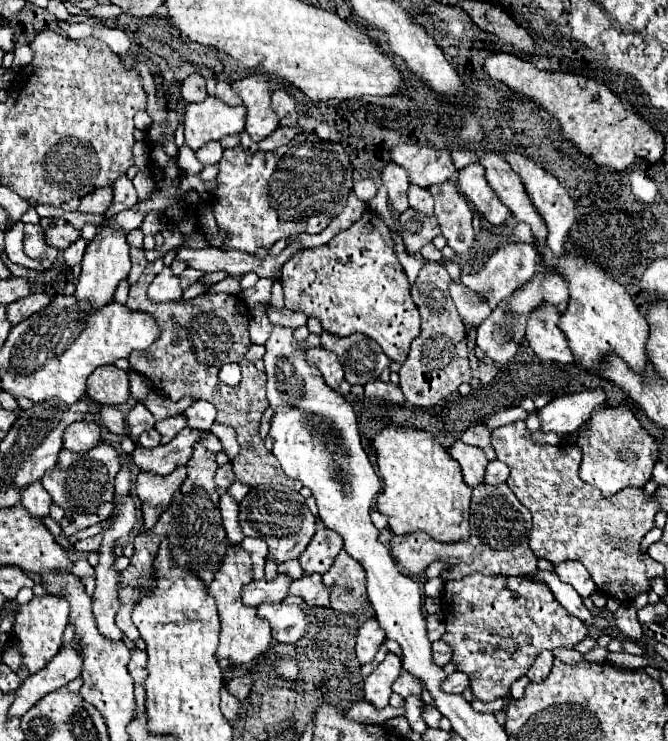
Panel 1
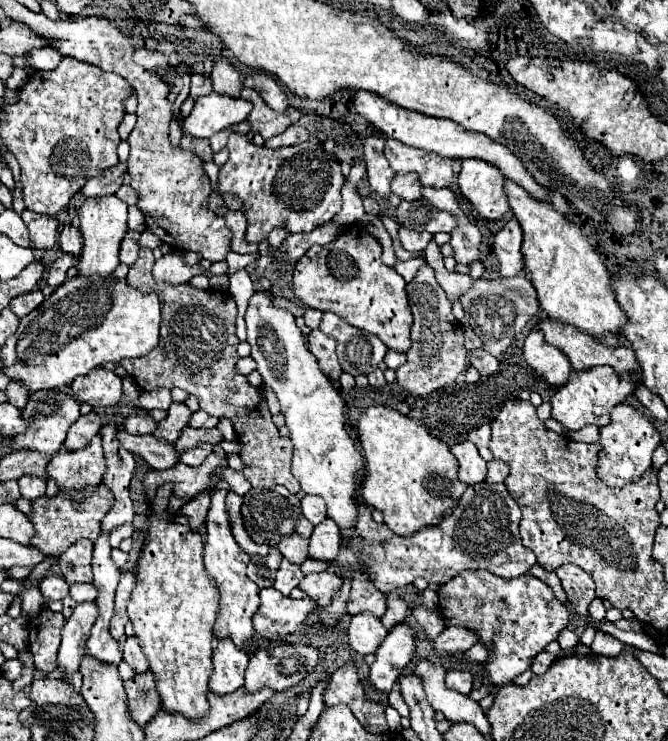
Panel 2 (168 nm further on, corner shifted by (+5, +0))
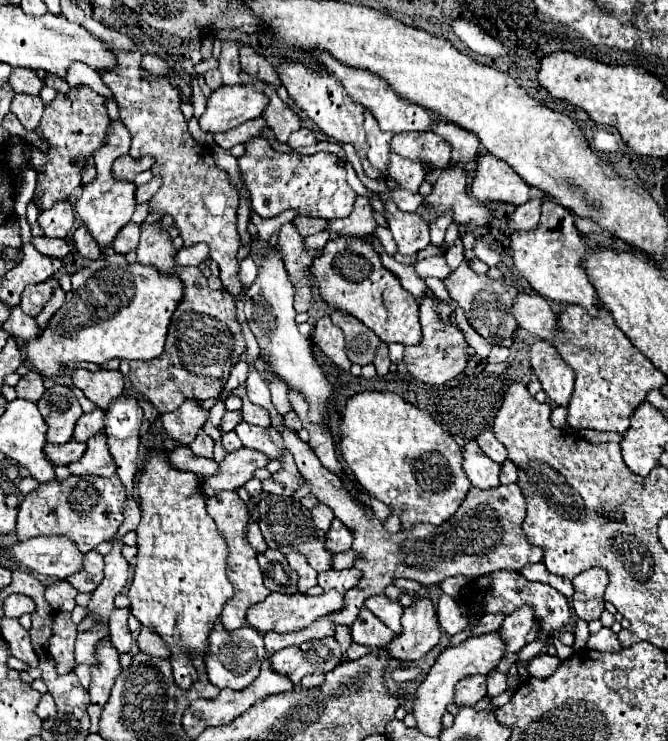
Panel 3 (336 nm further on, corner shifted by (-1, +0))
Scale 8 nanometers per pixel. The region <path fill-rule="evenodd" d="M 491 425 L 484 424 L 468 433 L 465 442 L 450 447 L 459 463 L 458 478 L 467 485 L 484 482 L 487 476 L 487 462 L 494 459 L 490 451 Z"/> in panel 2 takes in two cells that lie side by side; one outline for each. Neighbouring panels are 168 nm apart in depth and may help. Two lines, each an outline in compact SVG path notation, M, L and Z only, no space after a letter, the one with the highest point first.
M484 424L468 433L468 441L478 447L479 453L483 460L491 462L494 459L492 451L490 451L489 442L491 438L491 425Z
M466 439L450 447L459 463L458 478L467 485L484 482L487 476L487 461L482 459L478 447Z

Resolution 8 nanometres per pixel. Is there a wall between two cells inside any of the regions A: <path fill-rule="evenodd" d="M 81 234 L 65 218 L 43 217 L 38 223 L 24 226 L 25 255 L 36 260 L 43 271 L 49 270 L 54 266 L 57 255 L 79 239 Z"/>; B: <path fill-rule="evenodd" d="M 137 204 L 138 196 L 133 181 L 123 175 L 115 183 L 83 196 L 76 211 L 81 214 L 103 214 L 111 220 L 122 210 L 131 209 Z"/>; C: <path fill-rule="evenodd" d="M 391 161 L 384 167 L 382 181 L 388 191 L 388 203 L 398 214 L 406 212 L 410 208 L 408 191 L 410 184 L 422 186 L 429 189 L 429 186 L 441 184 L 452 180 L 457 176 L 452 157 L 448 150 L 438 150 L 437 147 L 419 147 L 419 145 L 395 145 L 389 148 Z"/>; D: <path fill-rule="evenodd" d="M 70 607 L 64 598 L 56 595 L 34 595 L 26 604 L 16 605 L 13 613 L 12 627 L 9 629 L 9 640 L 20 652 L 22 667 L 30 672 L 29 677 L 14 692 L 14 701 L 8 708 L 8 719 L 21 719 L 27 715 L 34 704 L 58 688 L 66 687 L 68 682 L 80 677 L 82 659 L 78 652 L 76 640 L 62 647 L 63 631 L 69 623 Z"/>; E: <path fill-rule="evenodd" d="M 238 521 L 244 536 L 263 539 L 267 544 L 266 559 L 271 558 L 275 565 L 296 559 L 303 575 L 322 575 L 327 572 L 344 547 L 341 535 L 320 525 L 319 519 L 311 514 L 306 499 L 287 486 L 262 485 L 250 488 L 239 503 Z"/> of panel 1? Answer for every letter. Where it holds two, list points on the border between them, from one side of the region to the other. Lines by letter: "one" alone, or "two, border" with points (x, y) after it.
A: two, border (37, 223), (43, 230), (44, 239), (60, 252)
B: two, border (112, 184), (111, 201), (104, 215)
C: two, border (391, 161), (401, 166), (407, 172), (410, 183)
D: two, border (62, 647), (44, 666), (30, 674)
E: two, border (320, 525), (312, 535), (310, 542), (296, 559)

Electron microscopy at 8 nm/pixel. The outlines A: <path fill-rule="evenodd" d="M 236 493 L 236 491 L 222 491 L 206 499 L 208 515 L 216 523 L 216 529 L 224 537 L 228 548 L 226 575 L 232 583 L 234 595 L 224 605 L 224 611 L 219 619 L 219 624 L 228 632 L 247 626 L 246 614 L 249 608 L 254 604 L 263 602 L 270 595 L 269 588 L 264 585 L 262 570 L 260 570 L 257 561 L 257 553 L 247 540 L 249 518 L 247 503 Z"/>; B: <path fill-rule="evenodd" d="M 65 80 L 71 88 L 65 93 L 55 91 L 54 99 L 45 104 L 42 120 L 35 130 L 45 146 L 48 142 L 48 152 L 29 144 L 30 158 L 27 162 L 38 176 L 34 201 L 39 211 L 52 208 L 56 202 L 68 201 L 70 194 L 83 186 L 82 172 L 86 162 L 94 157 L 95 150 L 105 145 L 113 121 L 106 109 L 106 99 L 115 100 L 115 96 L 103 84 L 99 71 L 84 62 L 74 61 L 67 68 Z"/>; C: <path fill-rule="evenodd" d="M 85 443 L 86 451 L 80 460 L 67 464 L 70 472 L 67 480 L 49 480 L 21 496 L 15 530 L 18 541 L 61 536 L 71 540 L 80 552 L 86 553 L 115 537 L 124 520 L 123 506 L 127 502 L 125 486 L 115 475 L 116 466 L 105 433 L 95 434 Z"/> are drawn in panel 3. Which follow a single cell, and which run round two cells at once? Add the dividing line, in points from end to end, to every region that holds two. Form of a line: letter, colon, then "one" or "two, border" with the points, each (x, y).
A: one
B: two, border (71, 87), (77, 84), (88, 85), (105, 99)
C: two, border (70, 475), (82, 474), (84, 472), (103, 476), (115, 475)

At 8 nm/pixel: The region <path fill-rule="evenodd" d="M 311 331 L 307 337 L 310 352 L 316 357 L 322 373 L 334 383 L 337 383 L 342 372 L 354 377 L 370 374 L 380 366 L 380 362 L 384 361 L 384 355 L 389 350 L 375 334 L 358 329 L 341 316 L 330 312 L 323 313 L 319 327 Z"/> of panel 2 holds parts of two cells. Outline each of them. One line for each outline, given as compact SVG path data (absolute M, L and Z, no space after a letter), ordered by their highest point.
M323 313L319 327L336 340L341 370L354 377L368 375L378 368L389 350L378 336L352 326L337 314Z
M320 327L312 329L311 331L307 337L310 352L316 357L322 373L331 379L332 382L337 383L343 370L341 370L336 351L336 340L324 334L324 332L321 332Z

